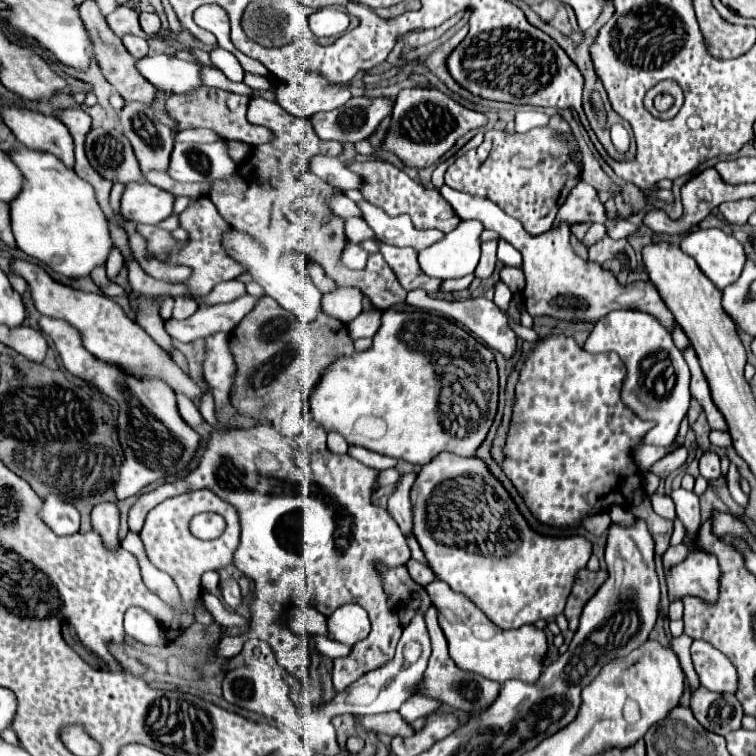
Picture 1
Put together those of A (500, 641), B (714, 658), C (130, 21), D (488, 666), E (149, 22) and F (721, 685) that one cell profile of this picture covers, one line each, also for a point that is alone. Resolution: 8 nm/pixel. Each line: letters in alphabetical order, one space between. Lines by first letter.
A D
B F
C
E

